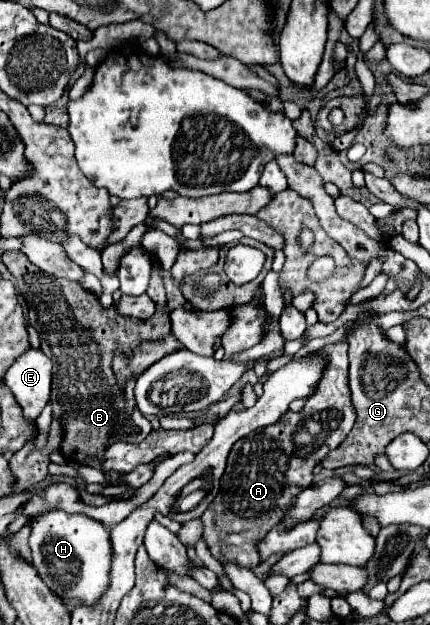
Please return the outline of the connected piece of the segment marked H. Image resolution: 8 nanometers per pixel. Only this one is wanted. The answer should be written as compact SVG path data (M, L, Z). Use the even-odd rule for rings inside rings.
M51 509L29 521L31 563L45 585L61 599L77 599L83 607L93 607L109 589L109 569L113 545L109 543L107 527L83 513L65 513Z

